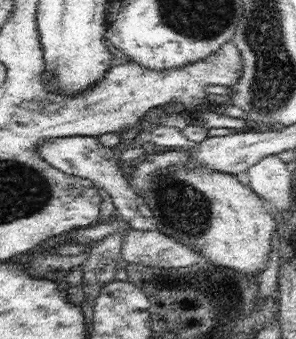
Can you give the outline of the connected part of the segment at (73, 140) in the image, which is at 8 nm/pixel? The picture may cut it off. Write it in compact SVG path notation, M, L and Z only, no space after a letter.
M59 136L42 140L38 153L61 172L92 180L98 188L106 190L113 198L114 206L118 212L117 215L127 221L133 229L142 231L155 229L154 221L143 217L137 209L140 202L137 200L137 193L135 193L135 190L123 175L123 171L121 171L121 155L115 154L112 148L103 146L98 141L98 137Z

